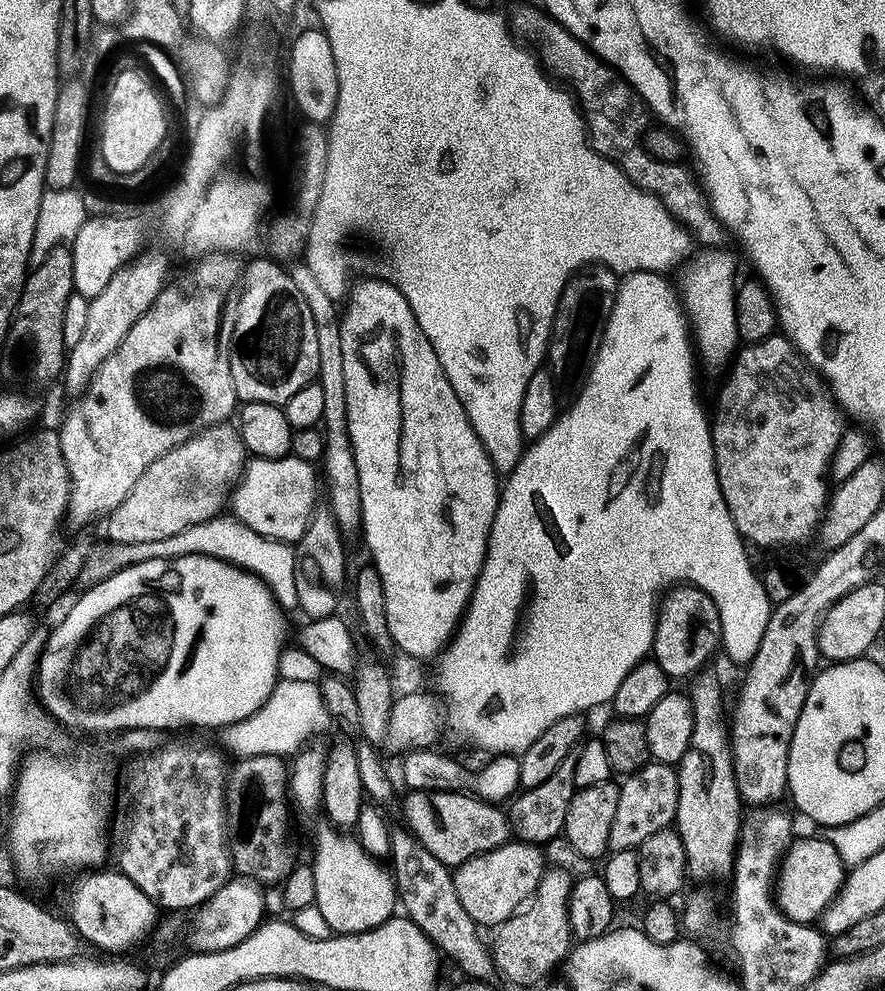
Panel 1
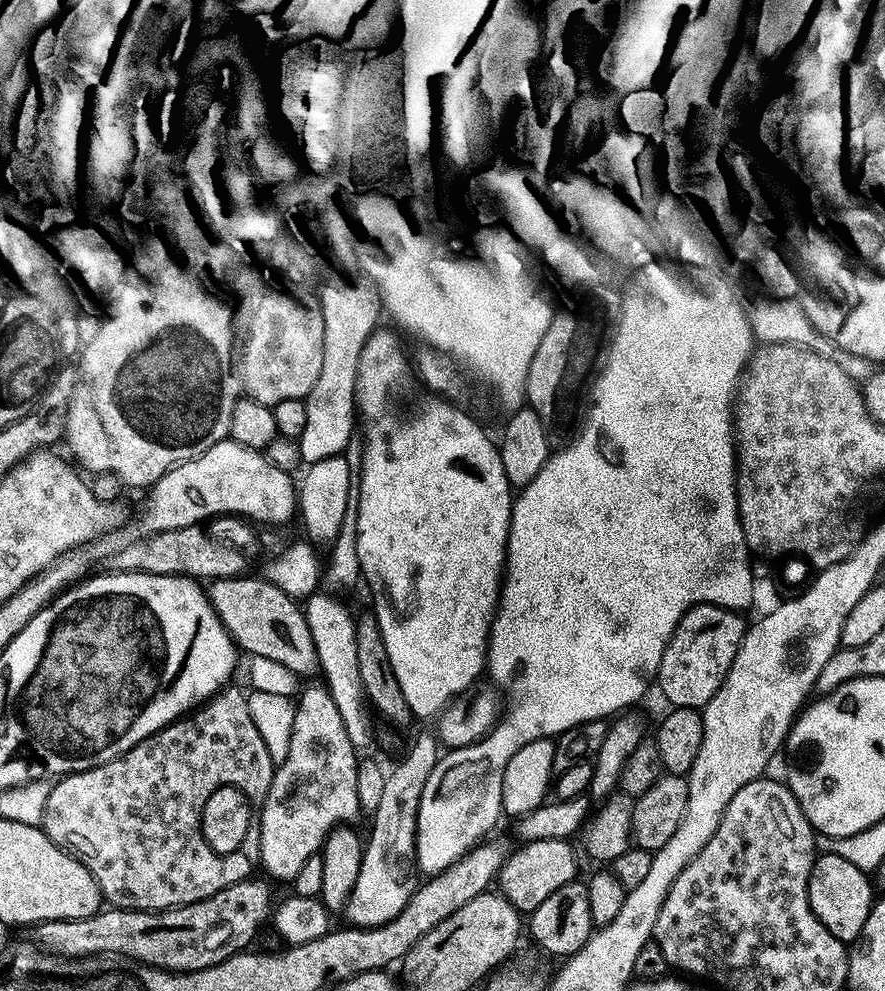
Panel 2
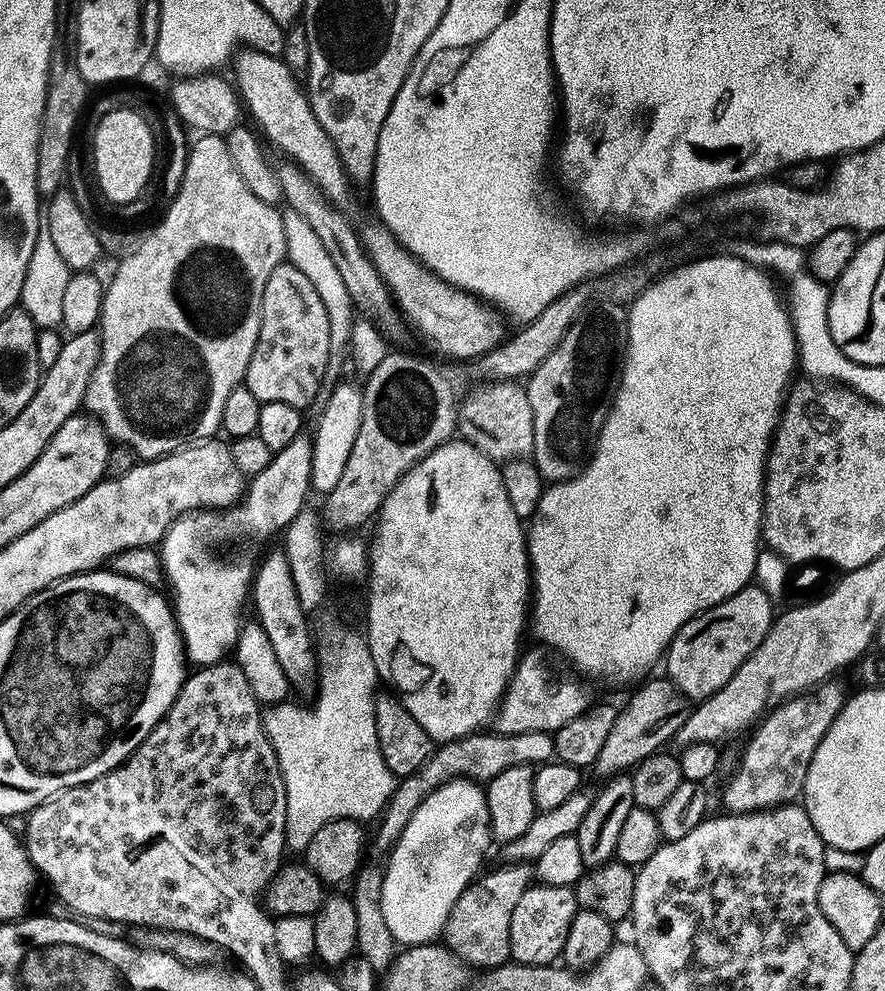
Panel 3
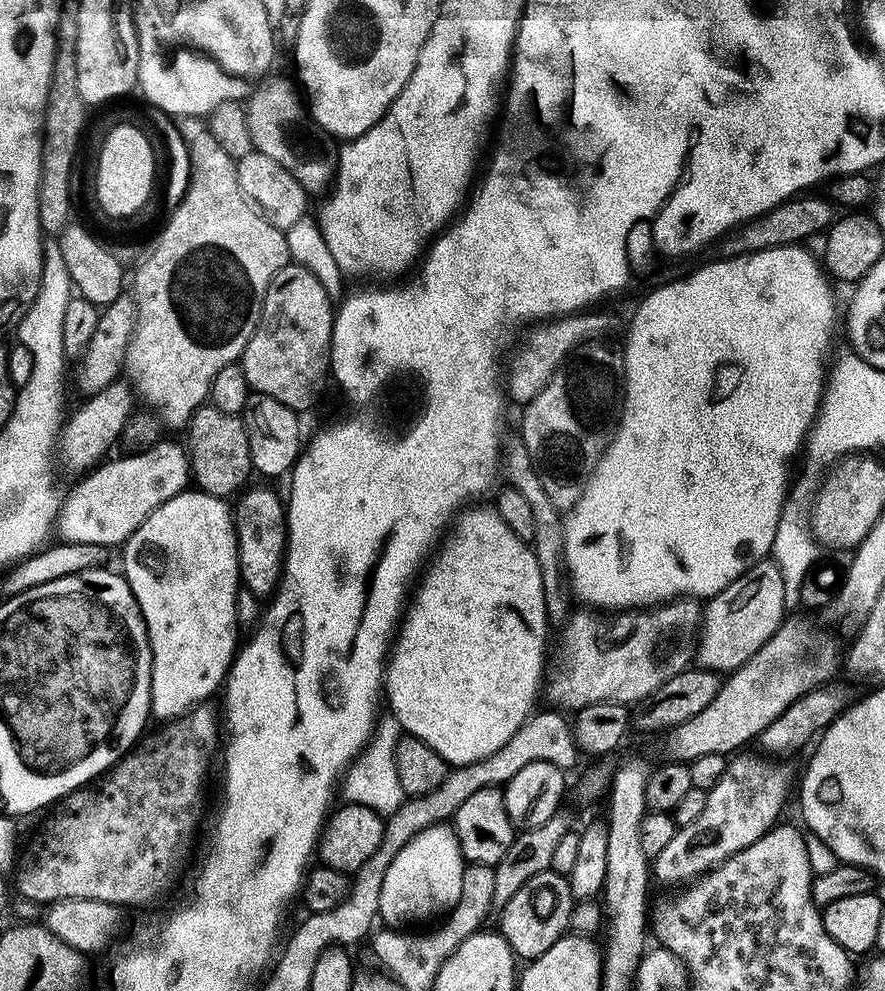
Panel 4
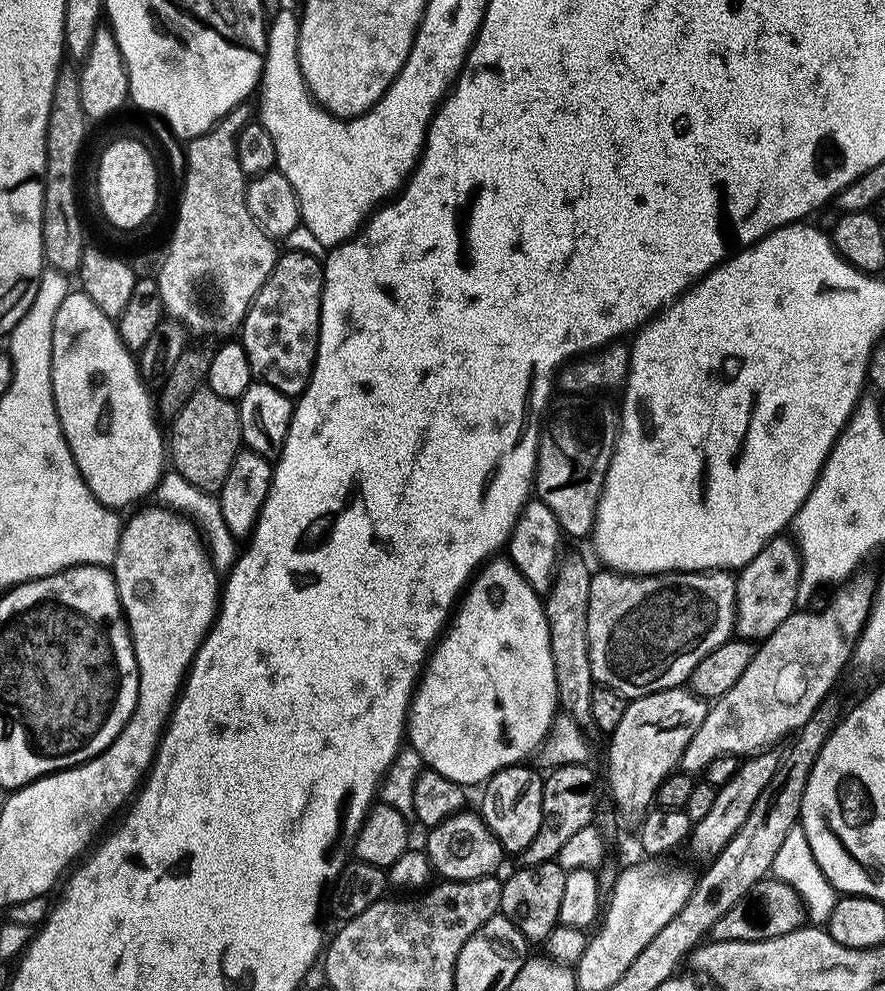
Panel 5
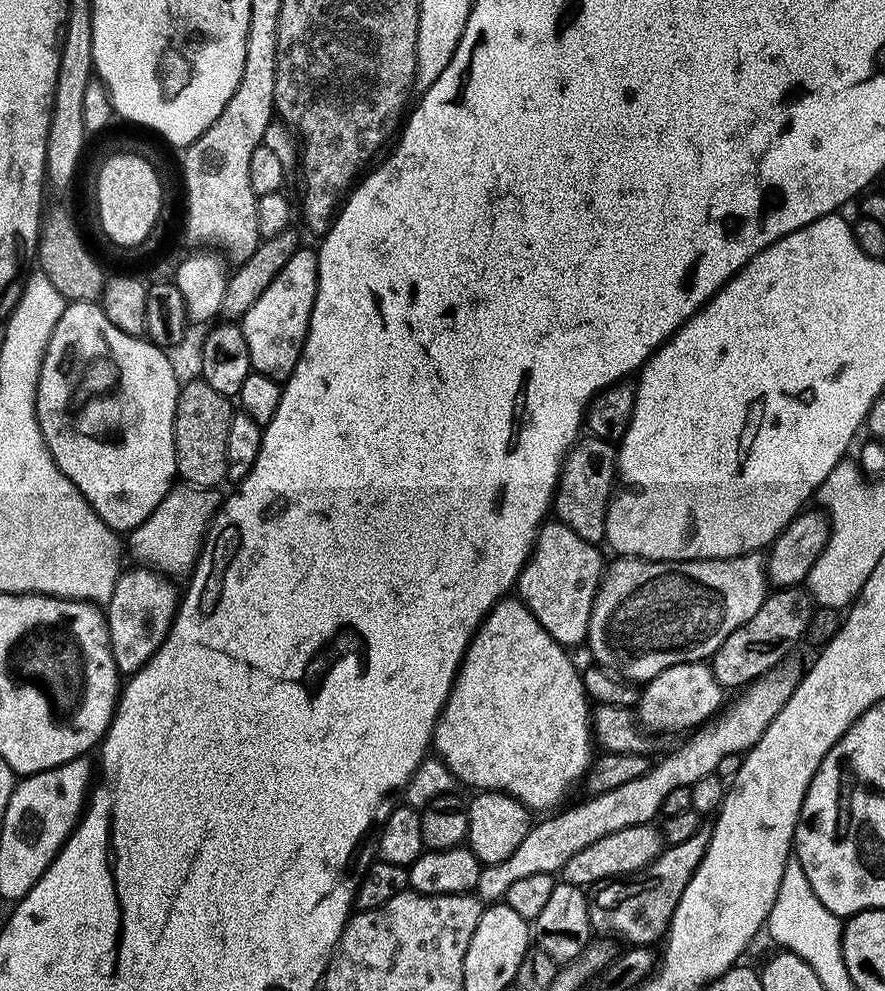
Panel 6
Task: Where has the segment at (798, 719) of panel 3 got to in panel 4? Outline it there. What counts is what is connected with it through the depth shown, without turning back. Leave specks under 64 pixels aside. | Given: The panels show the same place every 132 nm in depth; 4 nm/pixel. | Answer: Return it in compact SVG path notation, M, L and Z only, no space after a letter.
M736 754L724 765L722 778L707 789L706 806L694 822L677 827L674 838L654 857L650 872L660 880L691 882L733 856L738 850L758 842L777 823L784 799L788 796L788 772L780 764L771 764L763 755Z

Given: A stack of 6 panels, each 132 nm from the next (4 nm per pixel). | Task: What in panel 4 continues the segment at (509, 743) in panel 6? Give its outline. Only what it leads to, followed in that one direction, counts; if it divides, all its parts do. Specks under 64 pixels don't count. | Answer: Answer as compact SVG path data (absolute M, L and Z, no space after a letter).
M480 506L465 507L455 517L450 531L443 537L442 543L439 545L438 554L433 555L427 561L426 567L411 593L410 603L407 605L400 627L394 637L394 643L386 661L382 689L383 695L386 697L386 704L392 707L397 722L404 727L403 731L409 736L426 742L426 746L430 746L430 750L437 752L449 766L473 764L494 754L494 750L502 750L502 746L506 746L506 742L510 742L510 738L514 738L518 726L522 726L522 722L526 722L537 707L536 695L539 692L541 695L542 681L546 676L544 647L548 644L550 623L544 601L542 572L539 570L538 558L533 552L533 545L527 540L518 538L518 534L514 534L514 530L510 530L510 526L506 524L502 514L495 507L476 507Z

